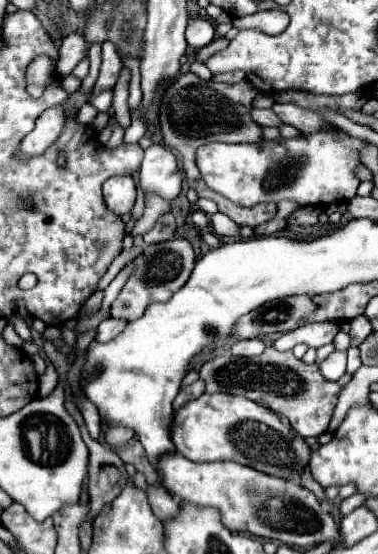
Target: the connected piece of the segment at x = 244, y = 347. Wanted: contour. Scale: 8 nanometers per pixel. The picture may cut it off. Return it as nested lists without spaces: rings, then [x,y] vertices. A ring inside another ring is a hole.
[[[252,338],[252,340],[238,340],[232,348],[230,348],[230,352],[234,354],[234,356],[258,356],[258,354],[262,354],[264,352],[264,342],[262,340],[258,340],[258,338]]]

